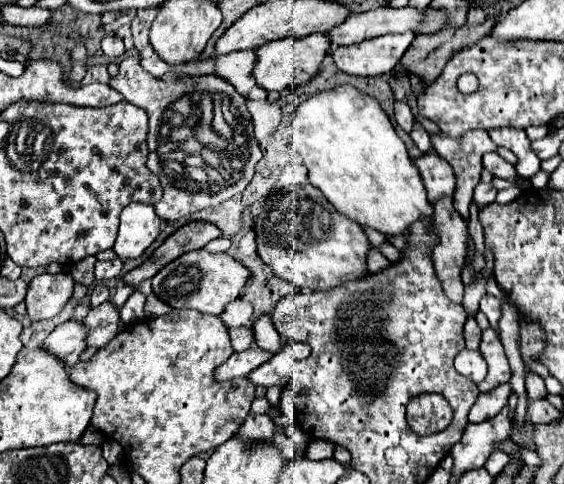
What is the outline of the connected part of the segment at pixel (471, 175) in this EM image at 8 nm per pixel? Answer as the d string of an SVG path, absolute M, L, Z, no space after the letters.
M471 130L471 132L467 132L461 138L447 138L445 134L431 136L431 138L433 138L435 152L441 158L445 158L451 164L453 172L455 172L455 178L457 178L457 186L455 186L455 194L453 194L453 198L455 198L455 210L467 222L469 220L469 204L473 200L473 190L475 190L475 186L479 184L479 178L481 178L481 158L487 152L497 152L497 144L489 138L489 134L485 130Z

